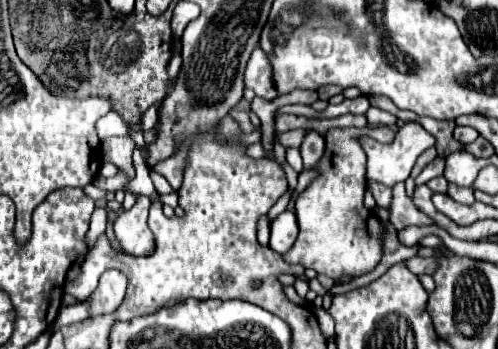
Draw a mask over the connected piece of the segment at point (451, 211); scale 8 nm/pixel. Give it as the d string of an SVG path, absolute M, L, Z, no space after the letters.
M434 194L434 196L432 196L432 202L434 202L434 206L436 206L442 214L446 214L446 216L452 218L454 222L458 222L458 202L454 202L448 194Z

